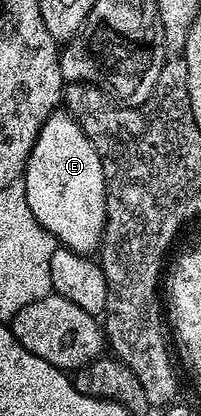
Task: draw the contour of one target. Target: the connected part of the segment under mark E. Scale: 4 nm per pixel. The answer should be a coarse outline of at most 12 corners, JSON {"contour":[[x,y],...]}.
{"contour":[[66,111],[43,120],[21,184],[62,248],[103,244],[103,161]]}

